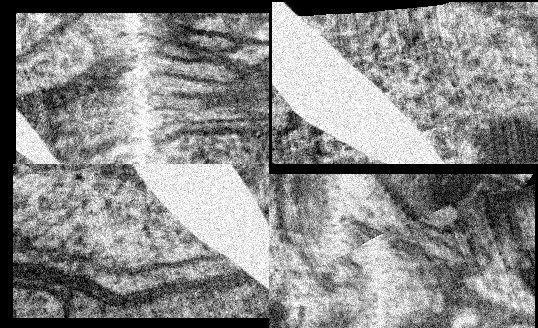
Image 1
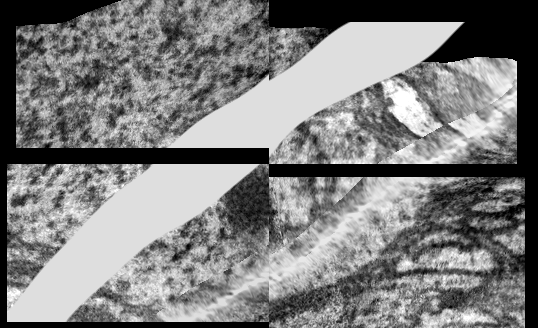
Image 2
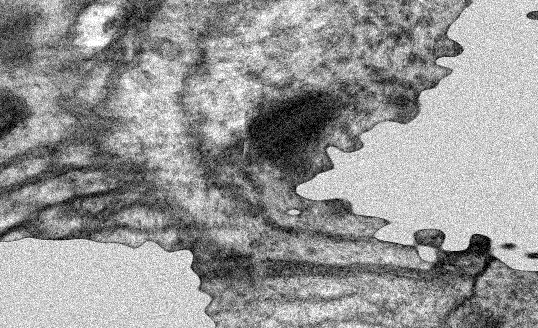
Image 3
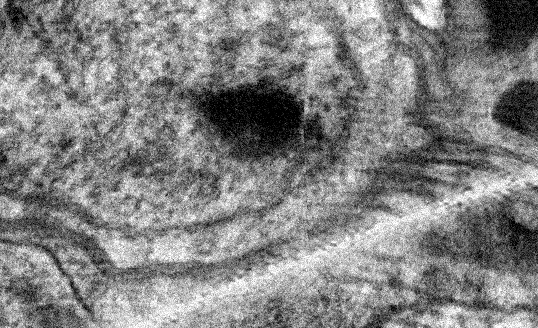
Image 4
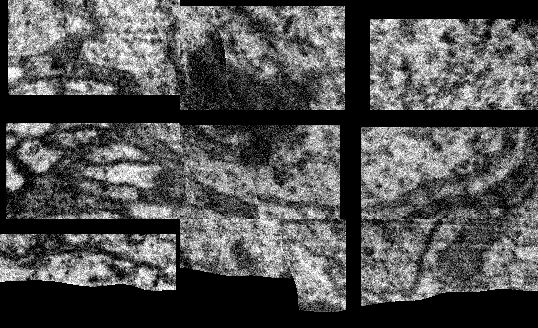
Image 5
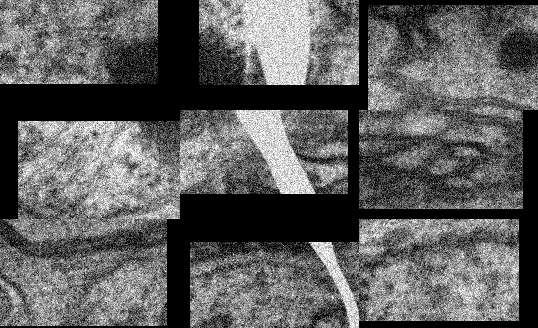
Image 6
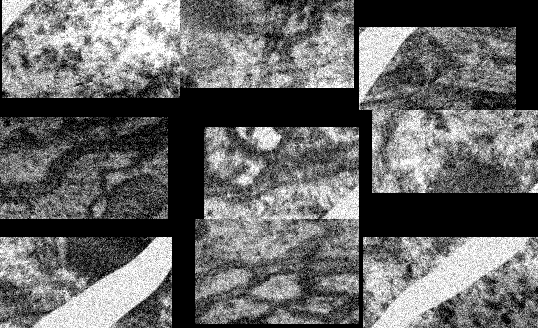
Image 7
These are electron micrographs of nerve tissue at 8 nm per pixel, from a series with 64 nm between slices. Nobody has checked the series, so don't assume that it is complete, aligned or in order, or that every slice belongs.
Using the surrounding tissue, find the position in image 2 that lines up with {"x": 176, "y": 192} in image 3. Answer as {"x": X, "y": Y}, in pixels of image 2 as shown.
{"x": 392, "y": 224}

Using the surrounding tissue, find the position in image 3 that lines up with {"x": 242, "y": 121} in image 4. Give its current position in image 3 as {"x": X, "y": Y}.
{"x": 301, "y": 125}

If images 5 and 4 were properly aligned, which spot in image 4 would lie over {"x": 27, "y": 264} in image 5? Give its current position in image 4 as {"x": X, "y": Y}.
{"x": 496, "y": 317}

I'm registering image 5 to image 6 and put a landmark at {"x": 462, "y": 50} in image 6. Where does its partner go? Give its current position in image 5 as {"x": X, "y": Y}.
{"x": 41, "y": 7}

